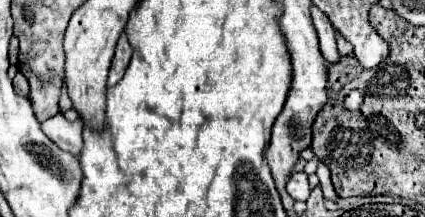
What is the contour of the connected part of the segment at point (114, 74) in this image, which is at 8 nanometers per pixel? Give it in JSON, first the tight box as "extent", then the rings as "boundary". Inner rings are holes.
{"extent":[107,32,133,86],"boundary":[[[123,32],[121,38],[119,38],[119,42],[117,42],[115,58],[113,58],[113,64],[111,64],[111,70],[109,70],[109,80],[107,80],[109,86],[117,84],[117,82],[123,78],[123,74],[125,74],[125,70],[127,70],[127,66],[129,66],[131,54],[133,54],[133,48],[131,48],[125,32]]]}

